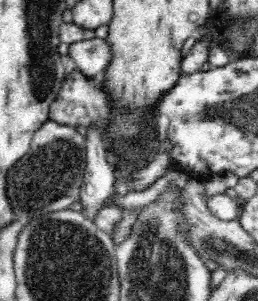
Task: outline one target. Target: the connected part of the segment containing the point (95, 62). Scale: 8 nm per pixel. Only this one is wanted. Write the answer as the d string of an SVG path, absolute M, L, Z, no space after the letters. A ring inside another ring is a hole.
M95 36L69 42L67 58L71 57L75 62L76 70L87 77L98 78L99 74L105 71L109 56L111 53L105 39Z

